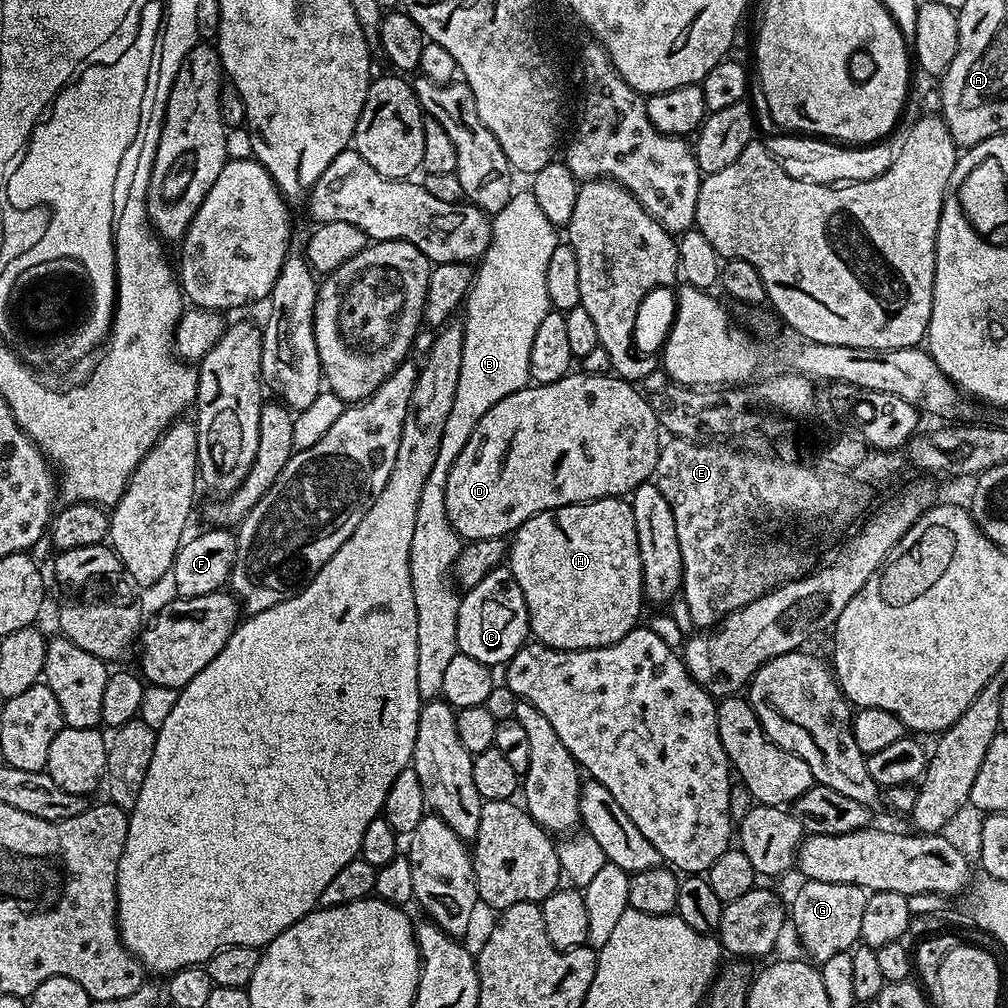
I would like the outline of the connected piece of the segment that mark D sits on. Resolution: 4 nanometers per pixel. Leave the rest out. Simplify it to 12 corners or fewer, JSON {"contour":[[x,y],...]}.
{"contour":[[615,374],[502,398],[444,487],[465,541],[653,479],[662,429]]}

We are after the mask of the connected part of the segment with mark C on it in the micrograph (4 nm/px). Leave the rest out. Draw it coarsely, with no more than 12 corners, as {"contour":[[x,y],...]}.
{"contour":[[497,568],[461,595],[459,655],[504,666],[529,636],[526,598]]}

